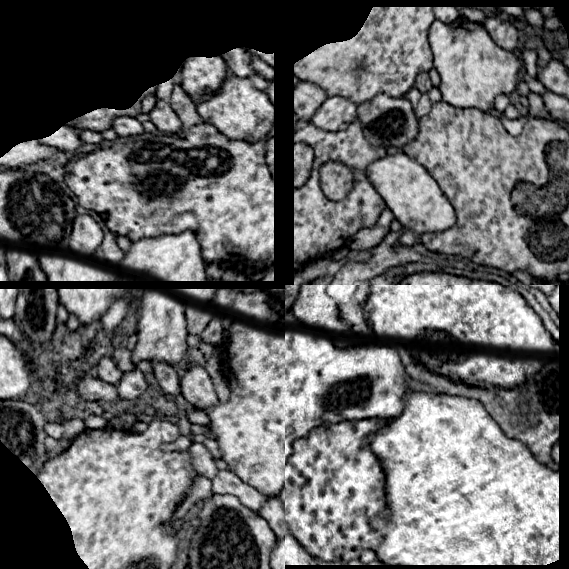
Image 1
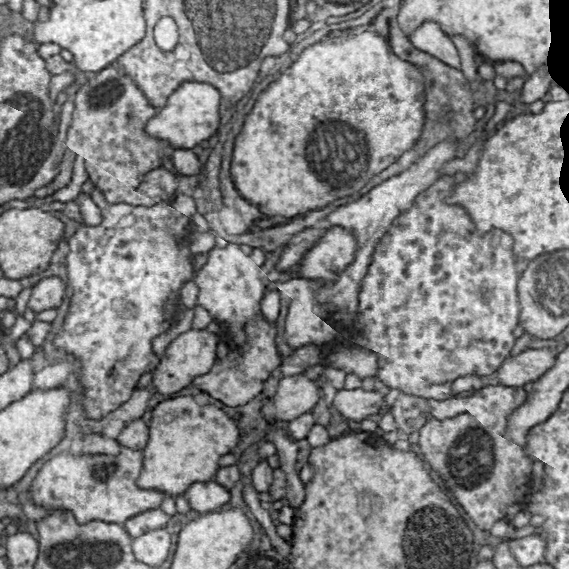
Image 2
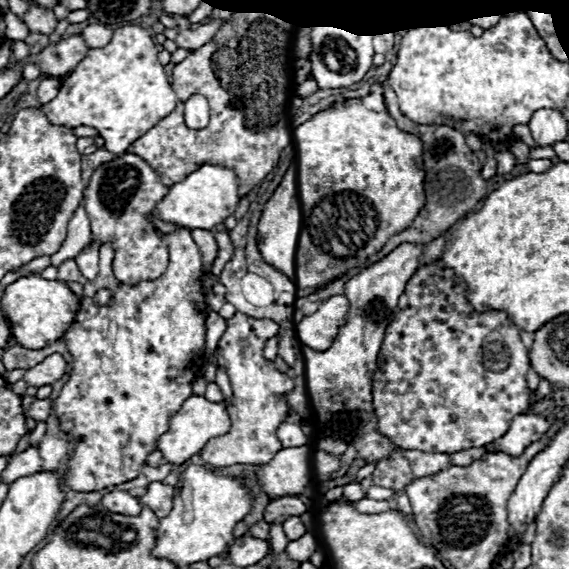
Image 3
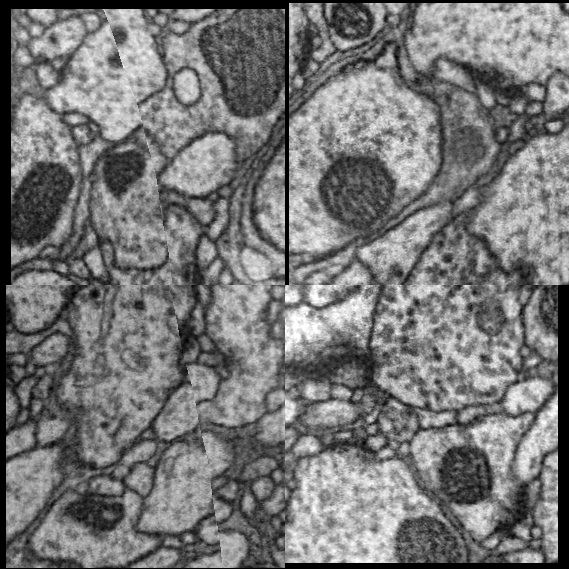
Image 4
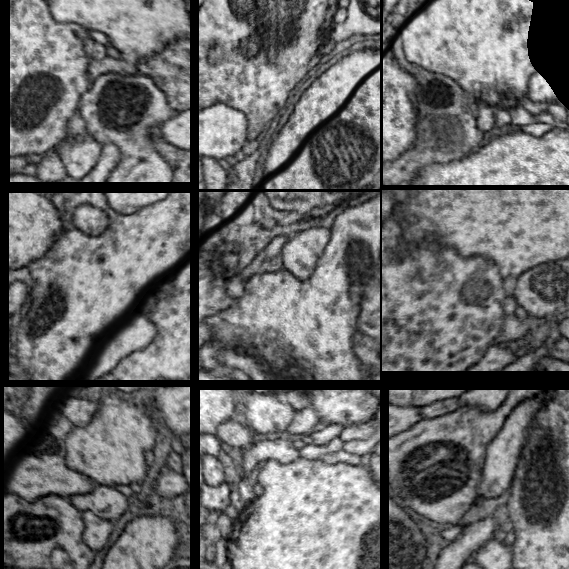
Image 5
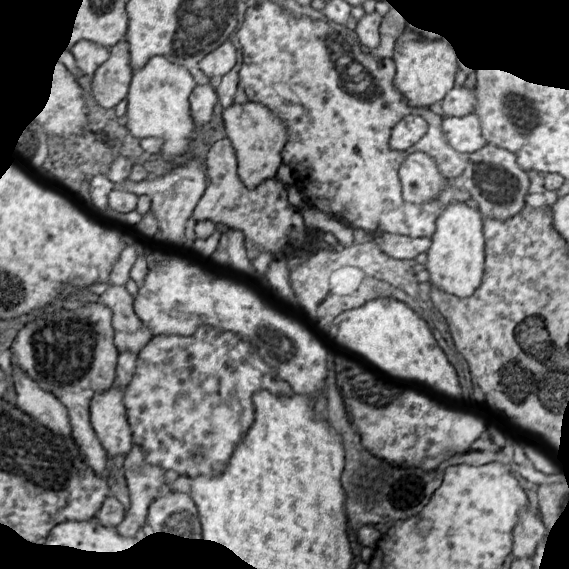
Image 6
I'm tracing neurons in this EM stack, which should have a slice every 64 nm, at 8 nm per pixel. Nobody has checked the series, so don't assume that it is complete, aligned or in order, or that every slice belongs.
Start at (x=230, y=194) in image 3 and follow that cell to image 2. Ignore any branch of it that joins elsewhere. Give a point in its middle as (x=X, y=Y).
(x=192, y=115)

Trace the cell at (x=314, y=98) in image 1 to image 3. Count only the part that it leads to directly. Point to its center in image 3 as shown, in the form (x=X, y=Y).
(x=69, y=272)

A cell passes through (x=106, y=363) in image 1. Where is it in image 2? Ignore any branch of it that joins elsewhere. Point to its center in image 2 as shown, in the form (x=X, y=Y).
(x=203, y=496)

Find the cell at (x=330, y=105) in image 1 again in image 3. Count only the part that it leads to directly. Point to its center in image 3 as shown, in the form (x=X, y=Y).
(x=88, y=261)

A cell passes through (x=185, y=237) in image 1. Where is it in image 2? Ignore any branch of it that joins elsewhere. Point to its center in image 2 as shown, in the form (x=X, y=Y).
(x=192, y=354)

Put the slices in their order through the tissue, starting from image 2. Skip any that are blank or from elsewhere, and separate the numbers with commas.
2, 4, 3, 5, 6, 1

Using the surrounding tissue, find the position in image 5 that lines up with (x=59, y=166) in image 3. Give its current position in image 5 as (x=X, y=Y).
(x=59, y=62)

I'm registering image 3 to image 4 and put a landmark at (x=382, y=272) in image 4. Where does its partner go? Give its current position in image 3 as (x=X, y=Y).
(x=366, y=305)

